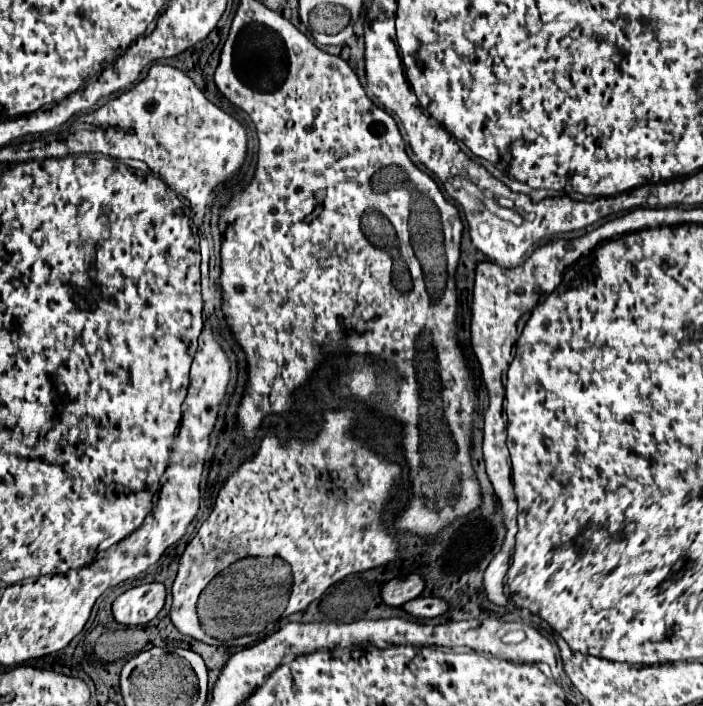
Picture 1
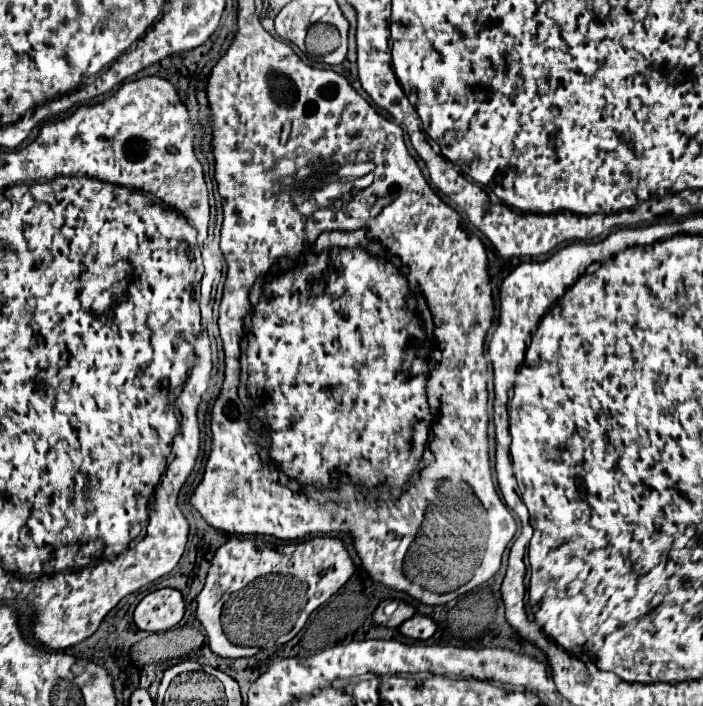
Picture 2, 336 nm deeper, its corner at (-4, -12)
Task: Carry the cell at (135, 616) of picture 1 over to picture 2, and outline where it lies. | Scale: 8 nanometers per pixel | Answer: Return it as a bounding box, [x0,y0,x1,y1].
[134,588,184,632]

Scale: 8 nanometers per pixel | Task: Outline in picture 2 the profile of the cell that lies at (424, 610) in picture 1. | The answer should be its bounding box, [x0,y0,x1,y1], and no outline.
[398,616,436,640]

